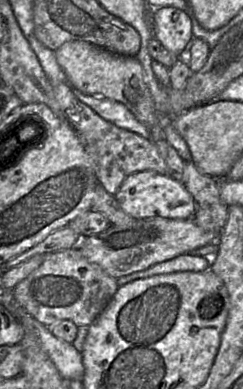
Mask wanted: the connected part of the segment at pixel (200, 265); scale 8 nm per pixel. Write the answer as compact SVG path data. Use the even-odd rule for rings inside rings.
M189 254L179 255L170 260L155 264L145 270L138 271L117 279L119 287L138 279L144 279L155 275L170 274L176 272L192 271L202 272L207 270L209 263L203 256L193 256Z

